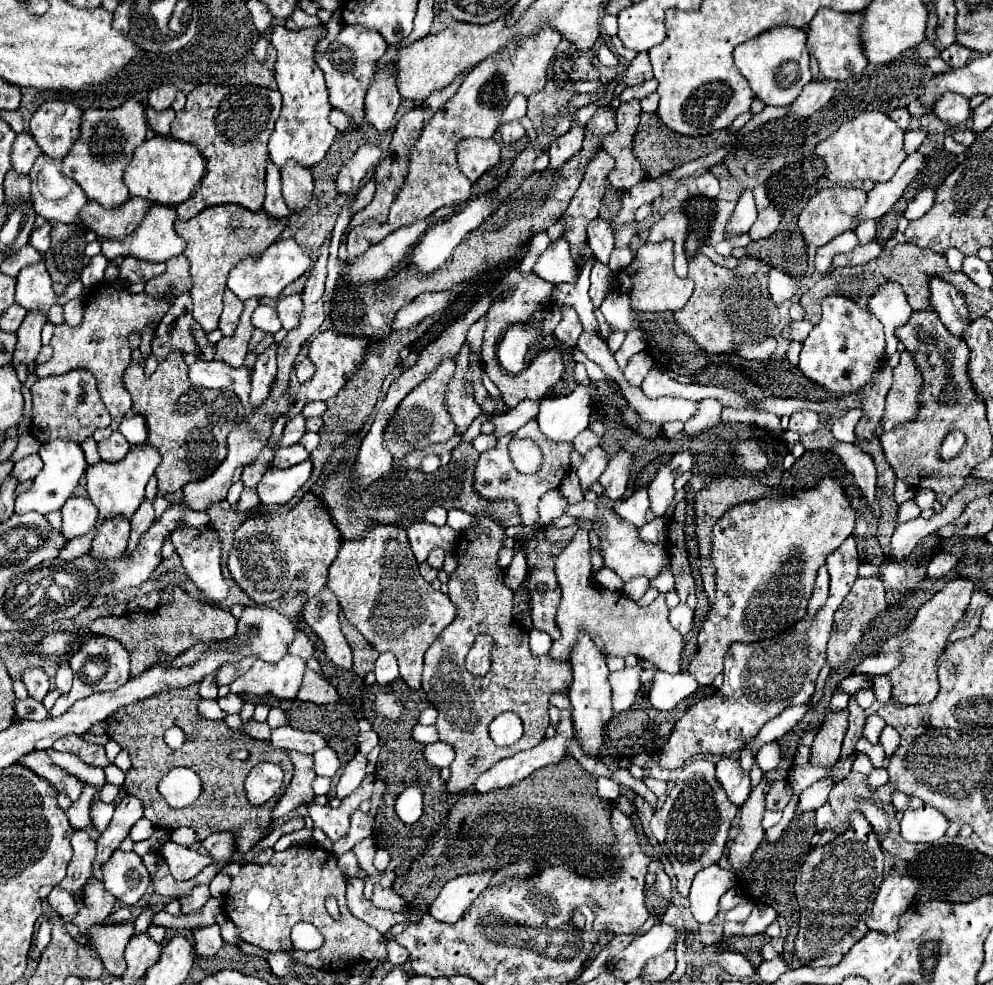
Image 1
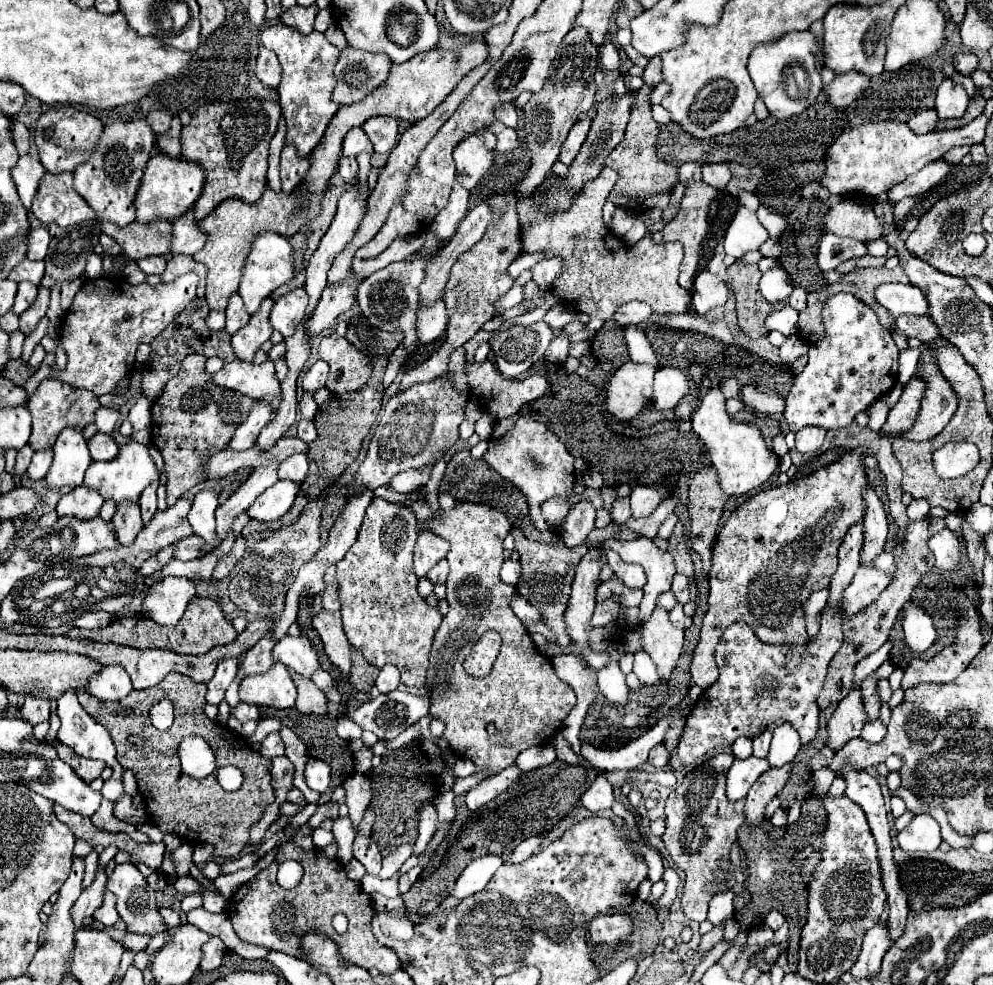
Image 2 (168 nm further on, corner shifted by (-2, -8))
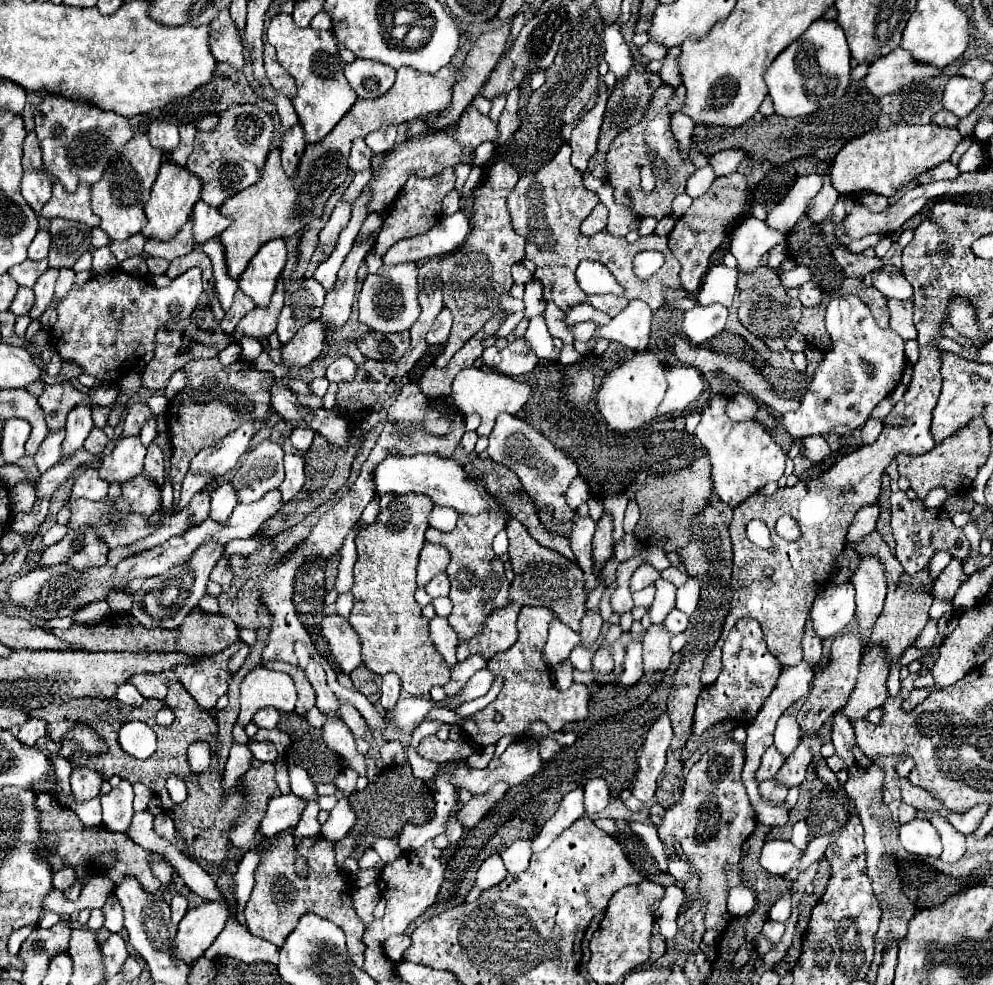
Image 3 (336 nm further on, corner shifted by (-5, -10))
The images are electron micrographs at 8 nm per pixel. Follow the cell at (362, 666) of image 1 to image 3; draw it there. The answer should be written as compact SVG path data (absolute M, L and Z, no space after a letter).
M360 665L356 671L350 673L350 679L352 679L354 687L360 693L364 693L372 703L380 701L380 681L382 681L380 675L376 675L376 673L368 671L364 665Z

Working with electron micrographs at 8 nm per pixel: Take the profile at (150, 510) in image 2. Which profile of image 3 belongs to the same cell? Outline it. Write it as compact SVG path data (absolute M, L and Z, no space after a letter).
M156 441L148 445L148 453L144 459L144 475L154 479L158 485L162 485L164 481L164 453Z

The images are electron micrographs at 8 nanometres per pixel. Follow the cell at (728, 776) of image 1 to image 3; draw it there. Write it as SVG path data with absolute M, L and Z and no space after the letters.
M772 745L766 749L764 757L762 757L762 763L760 763L760 769L758 769L758 781L766 781L770 777L774 777L778 773L778 769L784 765L784 755Z

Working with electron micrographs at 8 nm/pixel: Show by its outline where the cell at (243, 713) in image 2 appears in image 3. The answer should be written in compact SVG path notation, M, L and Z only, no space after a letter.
M262 709L254 715L252 719L258 727L266 727L266 729L274 729L278 727L278 721L280 721L280 711L278 709Z

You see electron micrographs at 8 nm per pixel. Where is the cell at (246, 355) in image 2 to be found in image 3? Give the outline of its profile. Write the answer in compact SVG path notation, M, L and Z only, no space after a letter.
M278 279L278 285L272 293L272 299L270 299L268 307L254 307L238 323L234 337L240 337L240 335L250 335L254 339L268 337L270 333L276 331L276 319L280 315L282 305L284 305L284 285L282 285L282 279Z

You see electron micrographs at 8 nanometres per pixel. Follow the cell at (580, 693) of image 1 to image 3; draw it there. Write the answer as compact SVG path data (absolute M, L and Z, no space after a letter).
M604 513L600 517L600 521L596 523L596 533L594 533L594 559L596 559L596 567L598 571L604 567L604 563L612 557L614 549L612 549L612 515Z

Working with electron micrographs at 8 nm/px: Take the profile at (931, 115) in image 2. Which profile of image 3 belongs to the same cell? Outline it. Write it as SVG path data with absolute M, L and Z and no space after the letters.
M942 109L942 111L938 111L934 117L932 117L932 123L936 123L936 125L958 125L958 117L954 115L954 113L950 113L950 111L946 111L946 109Z

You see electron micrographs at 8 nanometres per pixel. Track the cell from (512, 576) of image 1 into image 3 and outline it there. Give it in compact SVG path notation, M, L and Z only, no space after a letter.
M554 619L550 623L550 635L542 649L542 661L548 667L556 667L558 663L566 661L570 657L570 651L578 645L578 633L572 631L562 621Z

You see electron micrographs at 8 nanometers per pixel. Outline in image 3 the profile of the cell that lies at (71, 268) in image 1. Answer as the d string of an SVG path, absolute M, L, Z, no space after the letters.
M52 219L48 231L52 235L52 247L48 255L50 267L72 267L82 253L93 249L90 243L90 227L84 227L82 223Z

